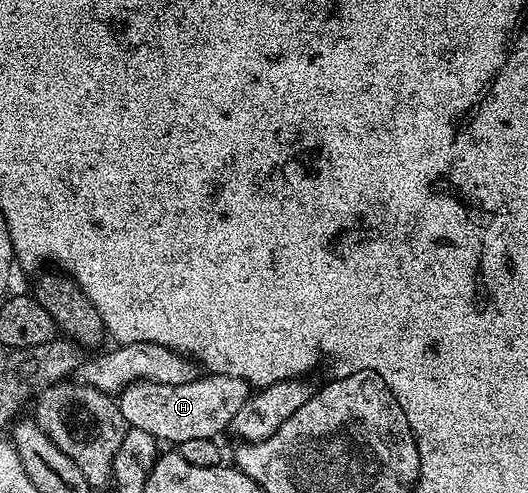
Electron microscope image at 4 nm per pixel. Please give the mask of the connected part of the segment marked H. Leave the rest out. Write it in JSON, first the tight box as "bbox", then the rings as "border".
{"bbox":[118,373,250,444],"border":[[[205,373],[198,376],[190,384],[154,384],[153,382],[132,382],[119,391],[118,401],[120,411],[131,428],[142,428],[151,438],[179,444],[182,441],[201,438],[219,439],[223,430],[227,431],[232,425],[234,416],[242,404],[246,404],[250,393],[249,383],[238,376],[229,374]]]}

